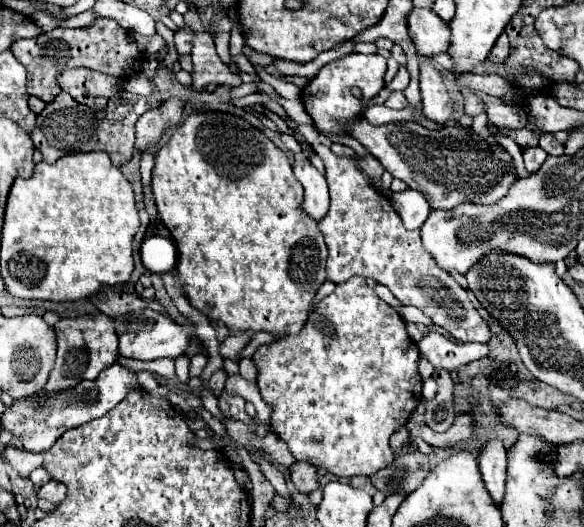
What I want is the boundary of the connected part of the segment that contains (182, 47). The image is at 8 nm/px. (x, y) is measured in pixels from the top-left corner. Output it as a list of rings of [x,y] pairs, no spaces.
[[[186,25],[184,29],[178,29],[178,31],[176,31],[176,35],[174,35],[174,41],[176,41],[178,55],[184,55],[184,53],[190,53],[190,51],[192,51],[194,37],[196,37],[196,31],[192,31],[188,25]]]

